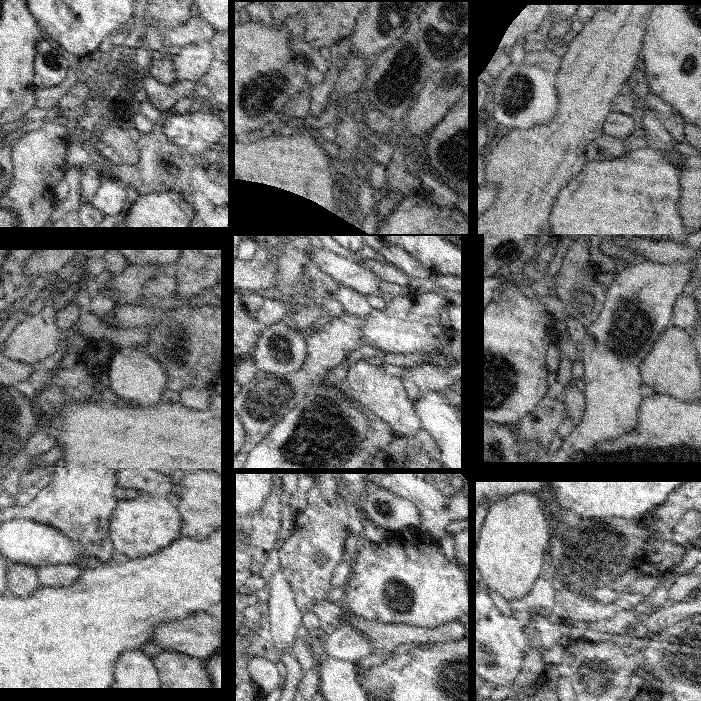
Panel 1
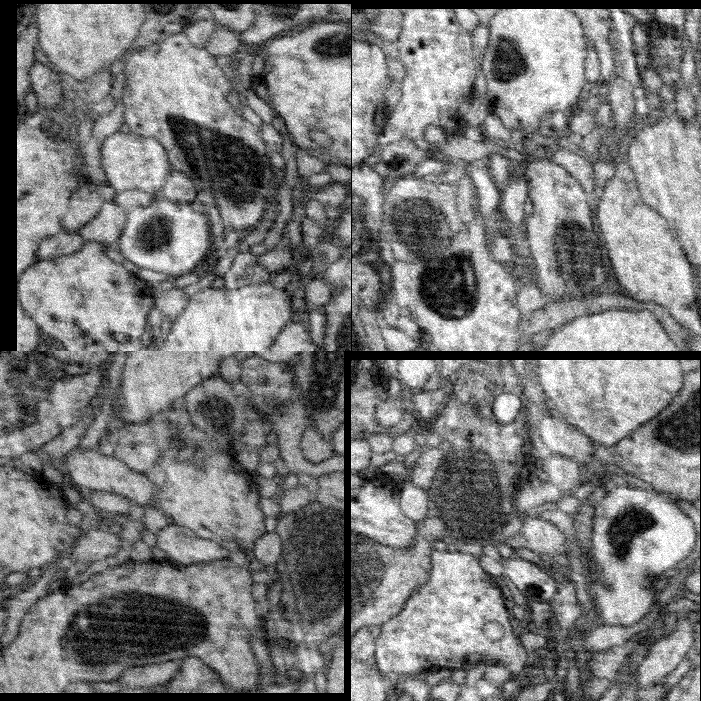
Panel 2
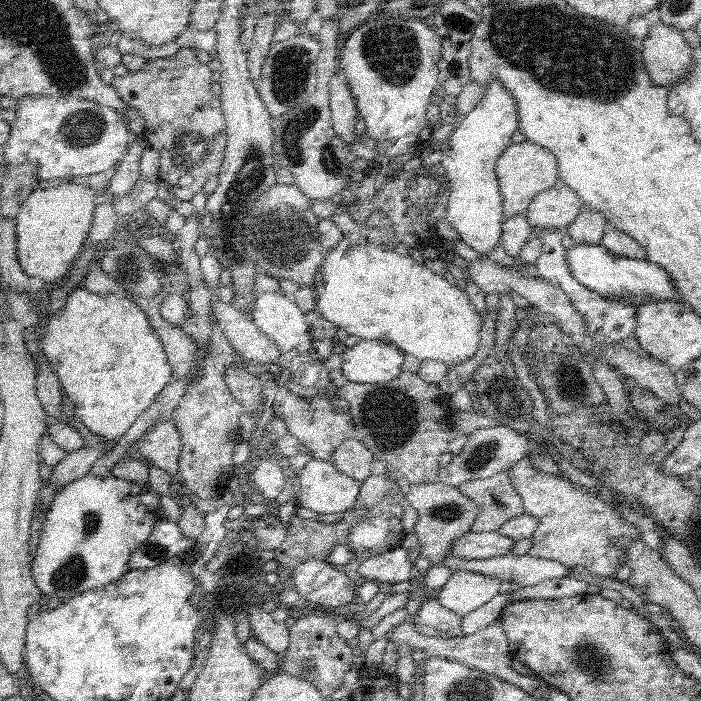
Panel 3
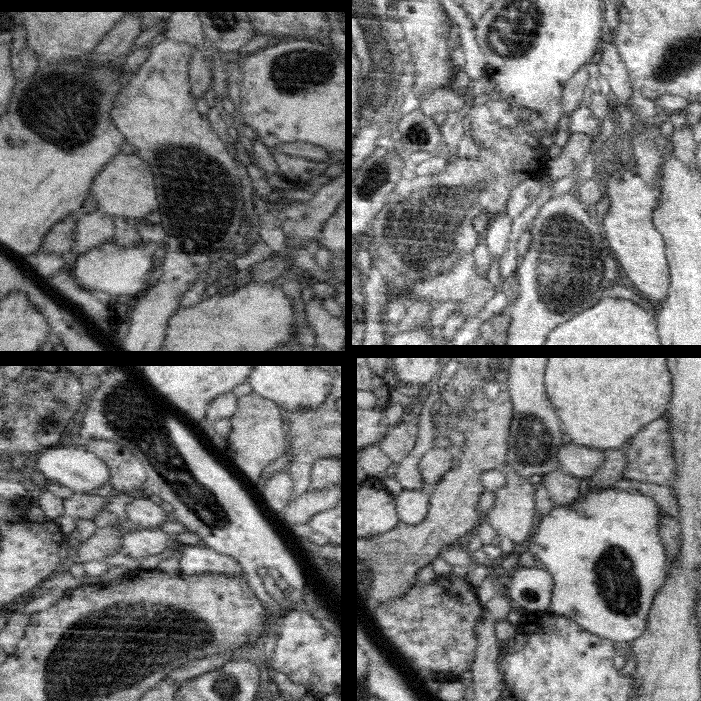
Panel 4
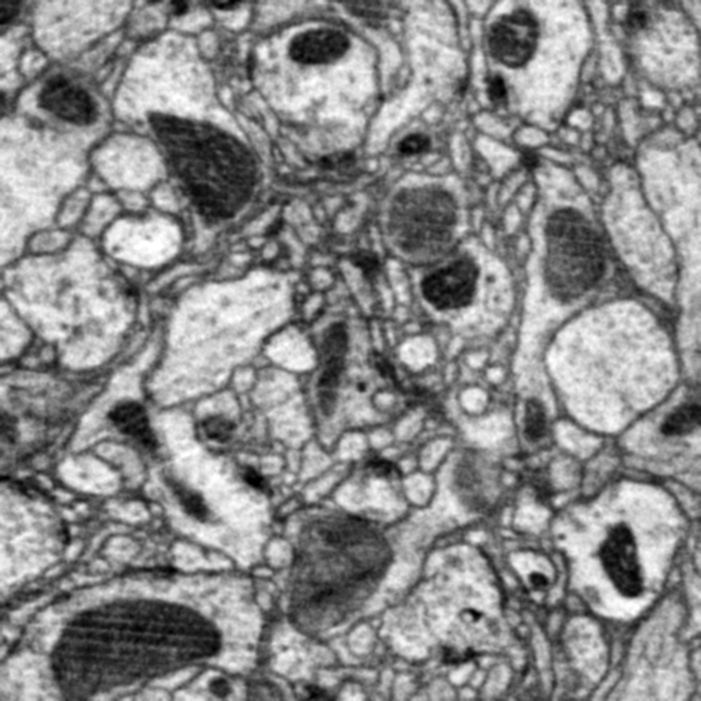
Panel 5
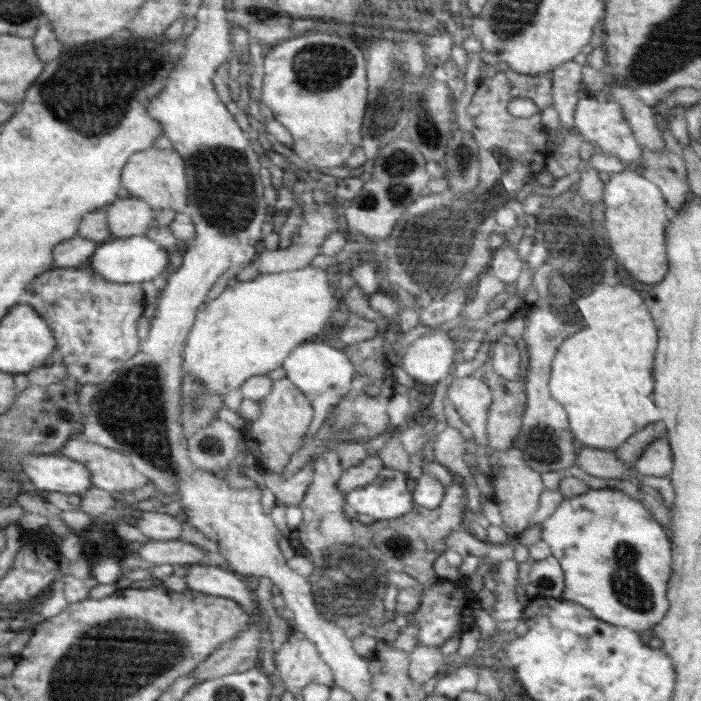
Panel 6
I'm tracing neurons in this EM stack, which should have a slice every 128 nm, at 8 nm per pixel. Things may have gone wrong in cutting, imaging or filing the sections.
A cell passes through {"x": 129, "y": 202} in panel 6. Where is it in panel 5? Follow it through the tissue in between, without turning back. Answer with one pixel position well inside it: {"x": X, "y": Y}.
{"x": 104, "y": 209}

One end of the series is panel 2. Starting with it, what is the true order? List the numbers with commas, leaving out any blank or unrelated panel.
2, 5, 4, 6, 1, 3

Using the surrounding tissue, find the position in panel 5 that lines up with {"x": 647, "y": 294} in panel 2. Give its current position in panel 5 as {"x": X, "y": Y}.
{"x": 646, "y": 286}

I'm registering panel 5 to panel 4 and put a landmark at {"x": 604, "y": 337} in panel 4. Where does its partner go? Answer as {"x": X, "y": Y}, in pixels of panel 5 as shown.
{"x": 609, "y": 337}

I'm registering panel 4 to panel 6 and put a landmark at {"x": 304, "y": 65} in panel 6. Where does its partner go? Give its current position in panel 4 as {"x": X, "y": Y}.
{"x": 282, "y": 73}

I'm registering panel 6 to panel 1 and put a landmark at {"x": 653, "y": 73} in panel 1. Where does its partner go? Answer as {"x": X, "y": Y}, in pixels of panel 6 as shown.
{"x": 650, "y": 520}

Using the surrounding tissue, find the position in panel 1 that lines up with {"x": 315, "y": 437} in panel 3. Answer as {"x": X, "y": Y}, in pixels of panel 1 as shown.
{"x": 117, "y": 285}

